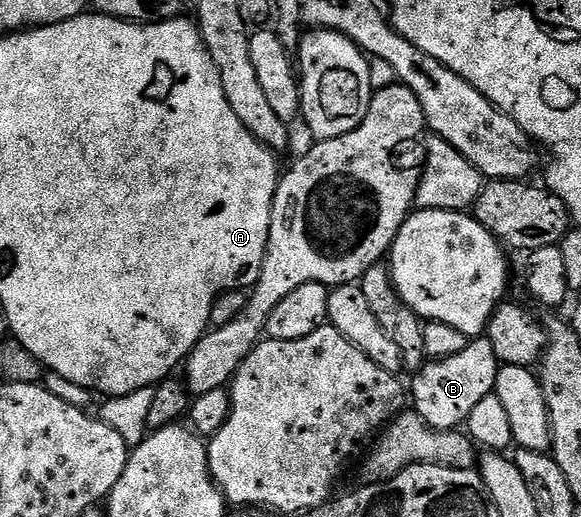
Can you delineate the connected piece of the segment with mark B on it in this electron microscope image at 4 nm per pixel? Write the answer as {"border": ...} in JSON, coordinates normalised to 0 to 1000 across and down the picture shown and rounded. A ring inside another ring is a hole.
{"border":[[[811,656],[806,671],[787,687],[756,698],[735,696],[733,704],[711,723],[702,760],[709,770],[709,791],[725,803],[730,818],[744,830],[788,830],[800,824],[812,787],[826,772],[845,766],[854,741],[861,700],[847,663],[835,656]]]}

